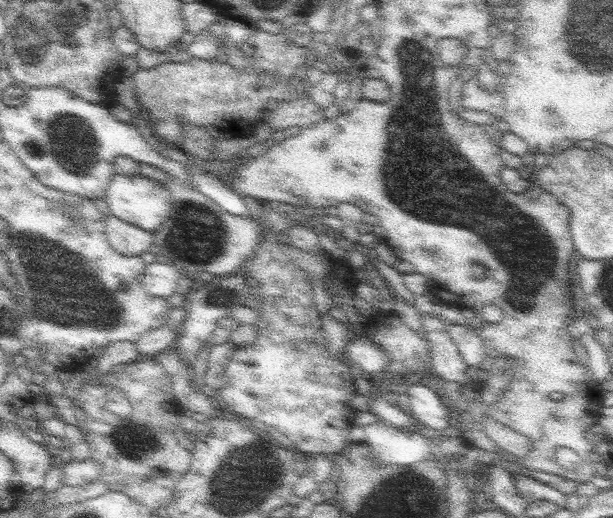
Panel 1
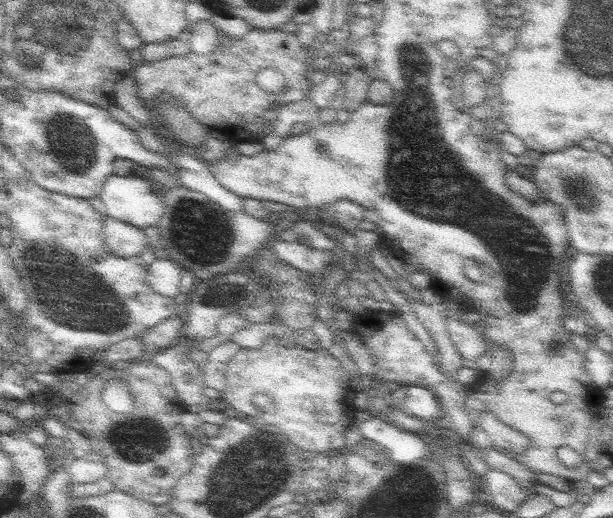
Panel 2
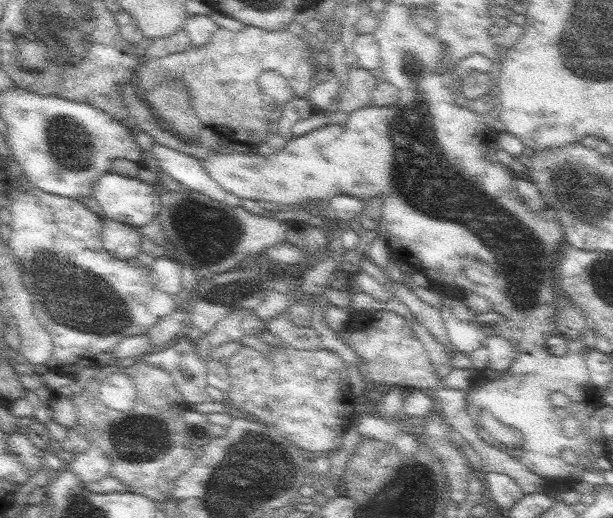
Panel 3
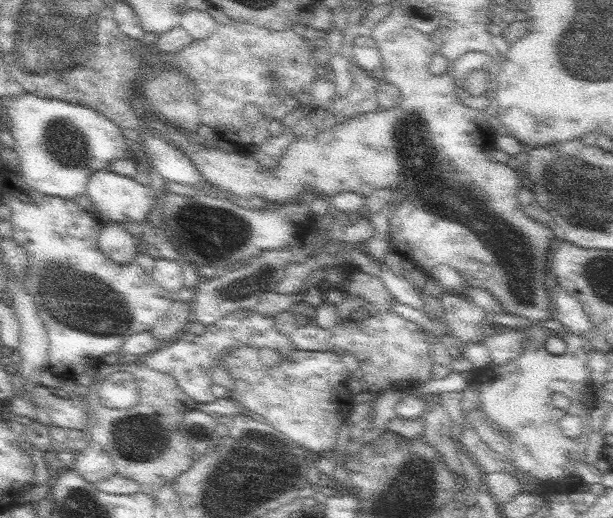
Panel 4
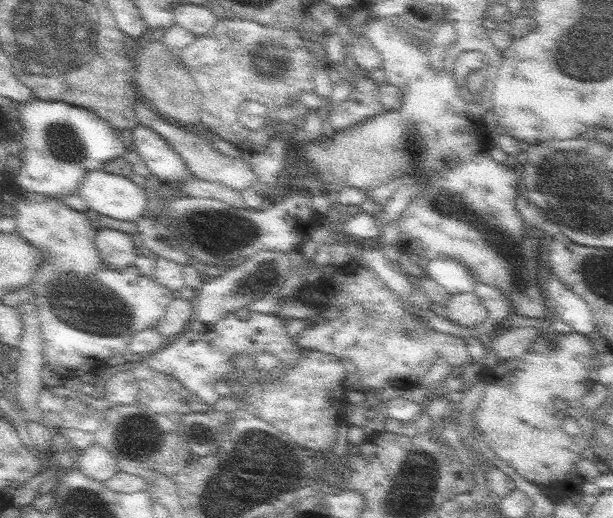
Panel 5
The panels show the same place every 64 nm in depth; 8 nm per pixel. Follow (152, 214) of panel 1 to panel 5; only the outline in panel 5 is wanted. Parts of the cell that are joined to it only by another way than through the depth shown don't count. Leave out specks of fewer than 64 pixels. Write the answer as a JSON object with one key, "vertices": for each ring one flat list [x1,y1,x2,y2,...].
{"vertices":[[89,168,89,172,85,174,81,186,75,190,75,194,87,204,87,208,95,214,101,214,101,216,109,216,109,218,115,218,115,220,137,220,141,218,143,214,149,212,149,192,147,190,141,190,137,188,129,178,125,176,117,176,117,174,109,174,105,170,93,170]]}

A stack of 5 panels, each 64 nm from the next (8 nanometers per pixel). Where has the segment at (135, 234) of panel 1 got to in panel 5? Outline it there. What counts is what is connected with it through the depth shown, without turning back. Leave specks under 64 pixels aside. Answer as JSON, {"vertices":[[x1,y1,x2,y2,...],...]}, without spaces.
{"vertices":[[111,228,97,230,95,248,103,266,107,266,107,270,127,270,129,266,139,264,135,256,137,246,133,246,131,234,111,230]]}

